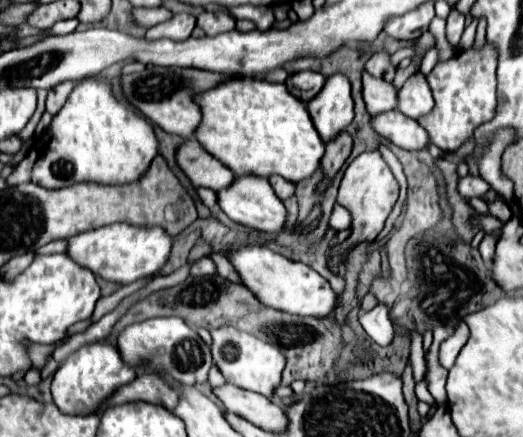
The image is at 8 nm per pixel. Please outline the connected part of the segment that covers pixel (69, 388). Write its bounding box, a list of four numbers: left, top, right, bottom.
[52,344,136,416]

